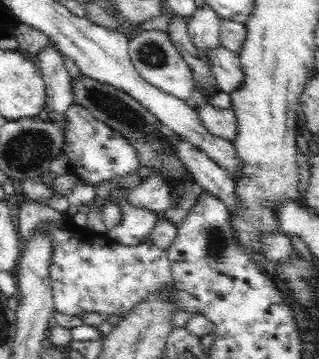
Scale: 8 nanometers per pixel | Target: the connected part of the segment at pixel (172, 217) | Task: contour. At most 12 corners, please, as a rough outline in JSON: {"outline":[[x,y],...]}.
{"outline":[[83,76],[76,104],[120,134],[168,186],[180,228],[206,194],[181,138],[126,92]]}

